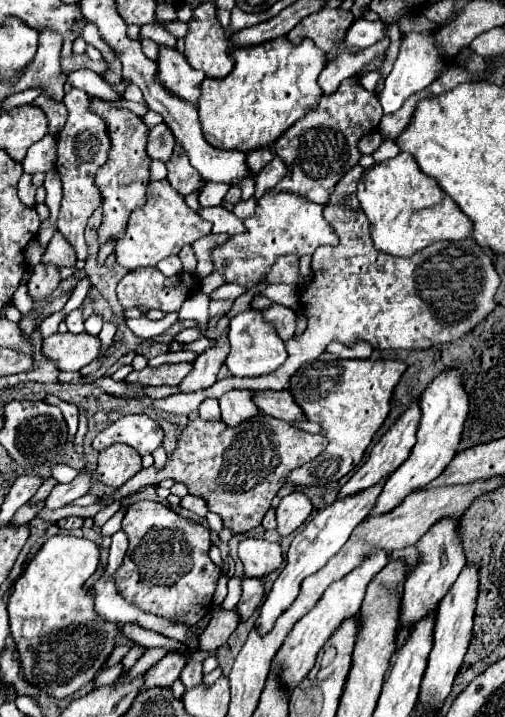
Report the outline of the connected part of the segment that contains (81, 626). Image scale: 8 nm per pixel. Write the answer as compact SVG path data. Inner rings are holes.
M56 534L48 538L26 564L20 578L14 582L14 592L10 594L8 614L10 614L10 634L16 642L18 654L20 654L20 670L24 678L40 686L46 694L54 698L66 698L74 694L78 688L82 688L86 682L94 680L96 674L102 670L104 662L108 660L110 652L114 650L114 636L116 636L116 624L104 622L94 614L94 600L88 596L86 590L82 590L82 584L94 574L100 558L100 548L78 536L70 534Z

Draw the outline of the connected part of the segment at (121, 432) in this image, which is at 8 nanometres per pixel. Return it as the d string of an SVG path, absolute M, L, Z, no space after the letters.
M146 414L124 416L120 420L116 420L112 426L108 426L106 430L102 430L102 434L98 434L94 438L92 446L96 450L104 450L116 442L134 446L138 450L138 454L144 456L144 454L152 454L156 448L162 446L164 432L158 426L158 422Z

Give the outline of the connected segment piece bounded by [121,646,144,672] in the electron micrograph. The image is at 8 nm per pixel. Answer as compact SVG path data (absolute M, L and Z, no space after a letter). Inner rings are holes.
M136 646L136 648L131 648L130 651L122 659L123 672L128 671L142 656L144 648L142 646Z

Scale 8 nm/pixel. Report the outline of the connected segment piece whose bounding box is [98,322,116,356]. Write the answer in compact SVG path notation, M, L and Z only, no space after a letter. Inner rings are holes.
M104 322L102 332L100 332L98 336L100 336L100 340L102 340L102 354L100 354L100 356L104 356L106 348L110 346L110 342L112 342L114 336L116 336L116 324L114 324L114 322Z

